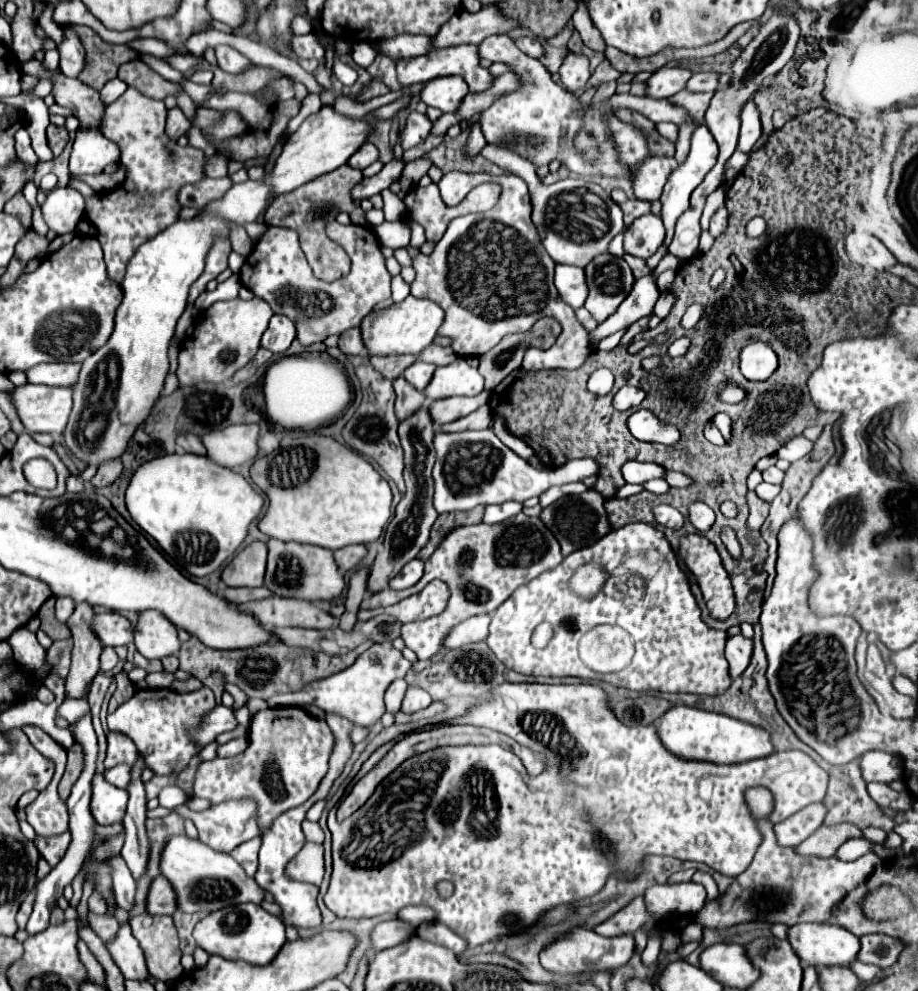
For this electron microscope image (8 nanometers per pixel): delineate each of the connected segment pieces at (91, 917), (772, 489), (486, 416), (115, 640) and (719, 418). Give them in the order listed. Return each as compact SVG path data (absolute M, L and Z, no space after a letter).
M88 911L88 923L90 923L90 927L96 931L96 935L98 935L104 943L108 943L108 941L116 935L116 931L118 931L118 921L116 921L116 917L112 917L110 913L96 915L96 913Z
M760 483L760 485L756 487L758 497L764 499L764 501L772 501L772 499L778 495L778 491L780 491L780 487L778 487L778 485L770 485L770 483Z
M484 405L480 409L476 409L474 413L456 419L454 423L446 423L440 429L444 433L454 433L454 431L468 431L468 429L484 429L490 425L490 405Z
M100 613L94 617L94 631L104 645L128 645L134 639L132 623L120 613Z
M718 413L714 418L713 422L719 428L726 442L730 441L732 420L726 413Z

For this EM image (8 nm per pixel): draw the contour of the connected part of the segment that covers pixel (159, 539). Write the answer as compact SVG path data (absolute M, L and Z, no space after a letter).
M174 453L136 469L126 489L126 507L176 567L186 569L194 577L204 577L234 555L246 539L250 523L260 515L264 499L240 473L220 467L210 457Z

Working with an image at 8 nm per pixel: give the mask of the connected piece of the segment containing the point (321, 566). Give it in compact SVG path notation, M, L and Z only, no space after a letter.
M270 539L264 585L272 591L272 595L278 597L294 597L304 601L332 601L344 591L346 581L330 549L316 547L316 545L302 545L294 541L286 543L286 541Z

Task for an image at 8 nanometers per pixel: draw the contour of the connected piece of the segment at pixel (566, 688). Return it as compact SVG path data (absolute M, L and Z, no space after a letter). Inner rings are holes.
M504 683L490 691L488 701L476 701L464 715L452 721L498 729L520 745L546 753L546 771L532 779L524 773L520 759L500 745L444 747L438 751L444 767L436 783L430 781L426 761L422 765L422 757L430 751L404 761L408 767L420 767L418 793L406 793L406 783L402 783L404 773L396 769L376 787L370 799L342 823L336 821L334 809L330 809L328 829L332 833L334 871L324 903L338 917L372 919L376 915L392 915L392 919L402 907L422 903L434 909L436 923L450 927L466 941L468 949L474 949L502 937L510 929L500 923L502 915L516 915L517 921L511 927L536 925L546 911L600 893L610 873L617 871L621 878L634 879L642 869L644 855L701 862L722 875L736 877L750 865L762 839L744 803L744 789L762 785L774 793L774 811L770 815L774 825L812 803L820 803L826 795L828 773L802 751L772 753L734 765L686 761L662 747L656 723L626 727L614 715L606 691L598 685ZM600 834L610 839L616 853L614 861L601 850ZM444 879L454 885L454 893L448 899L440 897L436 891L438 881Z

